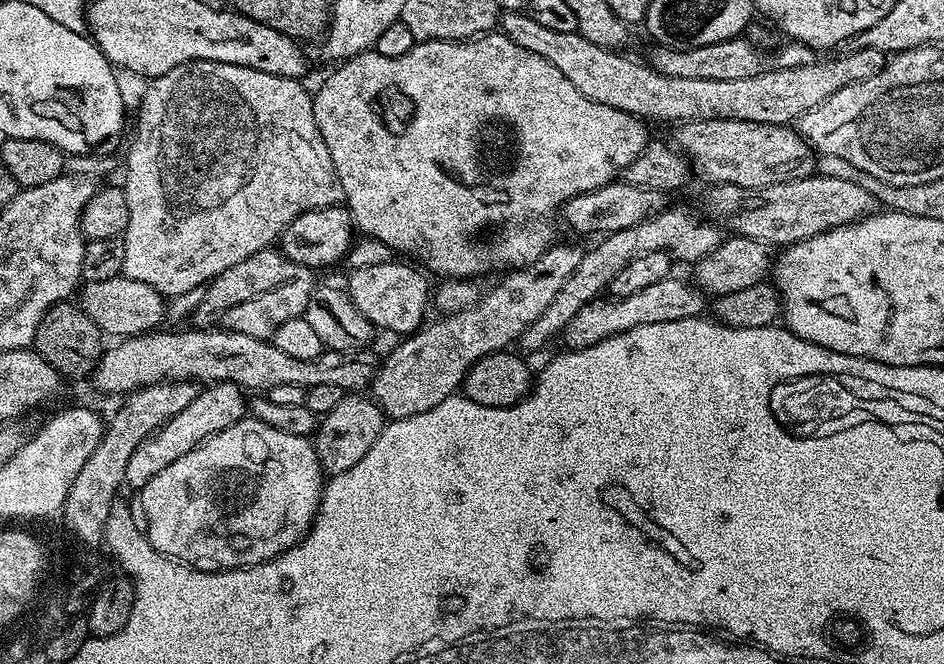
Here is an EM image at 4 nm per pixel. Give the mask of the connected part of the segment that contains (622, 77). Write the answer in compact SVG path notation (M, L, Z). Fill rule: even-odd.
M524 10L505 11L501 15L499 27L504 35L510 38L510 42L546 58L546 62L550 62L550 66L558 66L558 70L562 70L563 76L573 84L574 90L578 90L578 94L586 94L586 98L590 98L602 106L610 106L614 110L628 112L632 116L640 117L645 122L651 122L651 120L676 120L675 122L741 120L759 124L791 125L803 112L808 112L814 106L826 102L826 98L830 98L830 94L842 90L842 86L850 86L854 82L866 82L866 78L874 78L874 74L881 72L886 63L885 53L873 48L853 47L852 52L846 53L845 56L836 56L833 60L818 58L810 66L798 66L797 68L773 67L754 78L737 78L730 82L723 80L723 78L670 78L647 63L644 63L645 65L639 64L638 61L623 56L625 54L623 51L603 48L590 42L577 31L549 30L546 26L541 26L539 22L534 22L531 14Z

